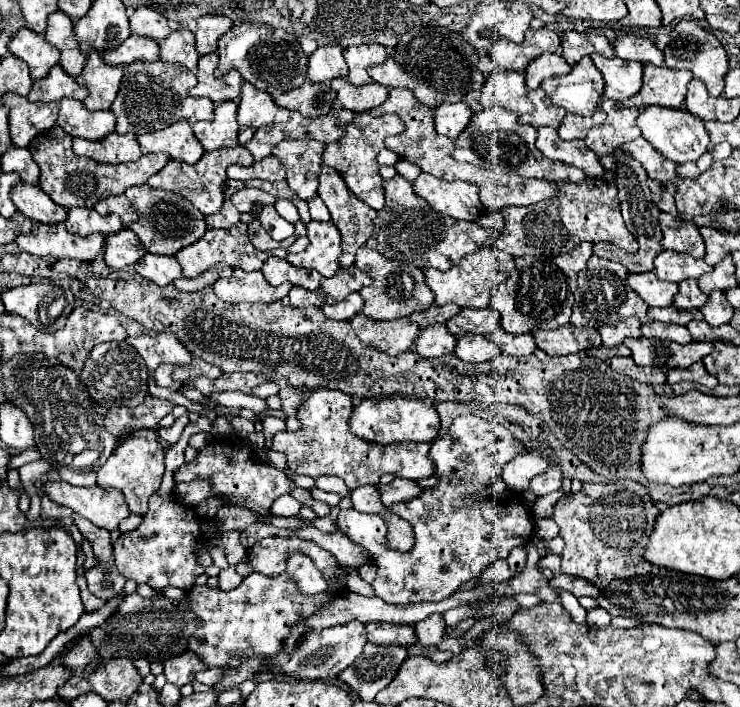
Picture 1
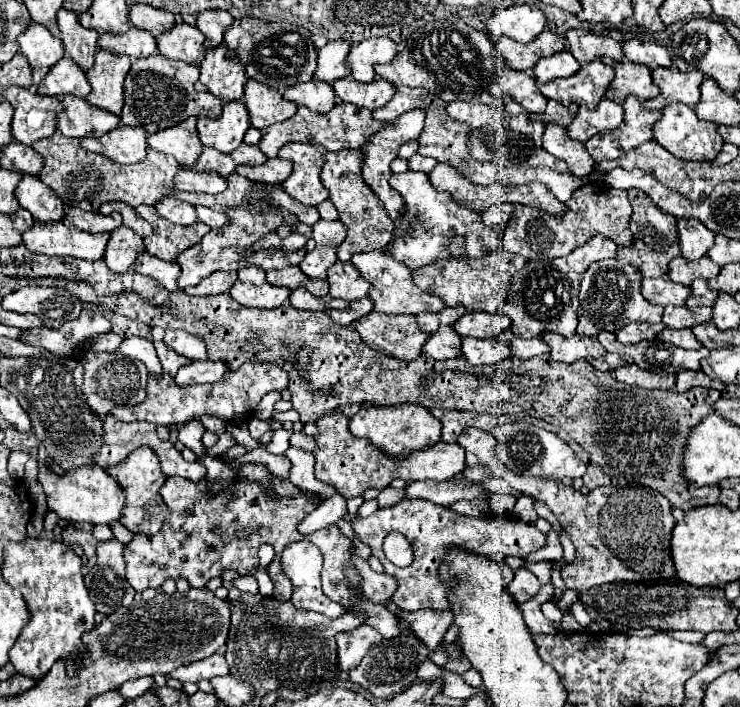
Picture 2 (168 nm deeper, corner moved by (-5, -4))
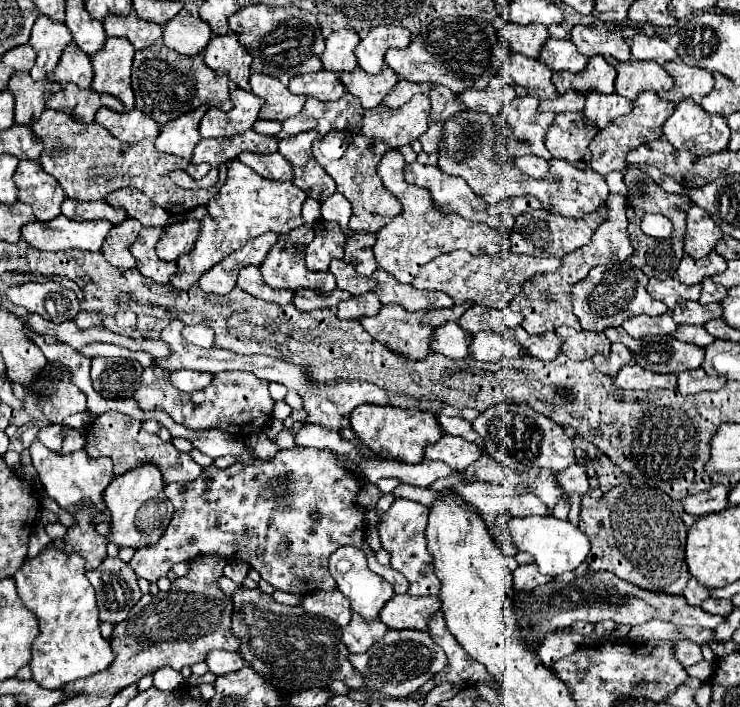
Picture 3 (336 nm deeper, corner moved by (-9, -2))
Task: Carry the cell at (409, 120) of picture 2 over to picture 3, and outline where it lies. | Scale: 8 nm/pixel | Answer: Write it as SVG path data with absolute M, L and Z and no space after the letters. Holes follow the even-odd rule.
M389 149L387 155L383 155L381 163L377 165L377 175L381 177L385 189L391 191L401 201L401 207L403 207L401 213L391 221L391 225L383 227L377 233L373 253L381 269L393 273L395 279L403 283L411 283L415 275L419 273L419 269L441 253L465 249L471 255L493 255L507 249L507 239L503 239L499 231L487 225L471 223L459 215L443 215L441 211L433 209L429 191L405 183L403 167L405 167L403 155L397 149Z

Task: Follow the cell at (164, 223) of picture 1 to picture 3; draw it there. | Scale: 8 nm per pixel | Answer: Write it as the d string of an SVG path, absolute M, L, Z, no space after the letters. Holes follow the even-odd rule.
M179 221L171 223L163 229L161 239L155 245L155 251L161 261L177 261L179 255L189 253L195 247L195 241L201 235L201 223L199 221Z

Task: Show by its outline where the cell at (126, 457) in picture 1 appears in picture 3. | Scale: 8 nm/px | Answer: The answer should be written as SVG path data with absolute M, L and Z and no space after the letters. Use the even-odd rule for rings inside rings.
M151 461L137 465L133 471L117 475L103 493L107 511L111 513L111 541L117 545L143 547L159 541L173 517L173 503L163 491L165 483L159 473L159 467Z

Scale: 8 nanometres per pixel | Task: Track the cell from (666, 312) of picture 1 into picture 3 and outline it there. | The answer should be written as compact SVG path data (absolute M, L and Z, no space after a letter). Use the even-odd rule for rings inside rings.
M683 301L677 303L675 309L671 311L675 323L687 323L687 325L703 325L711 319L721 317L721 305L709 303L709 305L699 305L697 301Z

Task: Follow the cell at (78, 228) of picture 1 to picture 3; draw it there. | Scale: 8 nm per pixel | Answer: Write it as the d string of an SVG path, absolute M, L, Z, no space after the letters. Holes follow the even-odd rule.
M65 199L61 207L63 215L67 219L77 219L77 221L95 221L95 219L107 219L113 225L119 225L121 221L127 219L127 213L123 209L115 209L105 201L75 201L75 199Z

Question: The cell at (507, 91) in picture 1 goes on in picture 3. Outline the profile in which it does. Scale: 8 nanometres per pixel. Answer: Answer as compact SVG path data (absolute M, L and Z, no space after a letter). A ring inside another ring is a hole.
M511 55L507 63L507 71L513 79L515 85L523 87L529 95L537 99L553 99L557 97L555 85L551 83L551 69L537 61L537 59L527 59L525 55Z

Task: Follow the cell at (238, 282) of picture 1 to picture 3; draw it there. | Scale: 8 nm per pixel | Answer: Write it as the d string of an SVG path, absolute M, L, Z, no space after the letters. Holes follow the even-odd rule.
M247 265L239 271L237 287L243 289L245 293L251 293L253 297L259 297L259 299L265 299L265 301L271 301L271 303L285 305L285 303L293 301L293 291L289 291L289 289L279 289L277 291L277 289L267 287L267 283L263 281L263 275L261 275L257 265Z

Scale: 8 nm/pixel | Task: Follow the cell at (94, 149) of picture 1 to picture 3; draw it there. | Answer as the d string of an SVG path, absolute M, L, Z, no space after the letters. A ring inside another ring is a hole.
M99 109L95 115L95 123L103 125L115 139L123 143L139 143L143 139L155 139L159 135L159 125L153 119L147 119L139 109L129 113L113 113L107 109Z

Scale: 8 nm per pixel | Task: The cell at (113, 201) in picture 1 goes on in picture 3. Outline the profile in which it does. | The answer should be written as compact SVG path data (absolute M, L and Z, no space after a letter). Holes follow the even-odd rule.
M119 189L105 197L111 207L121 207L129 217L143 223L143 227L165 227L169 223L169 213L155 205L149 197L135 189Z

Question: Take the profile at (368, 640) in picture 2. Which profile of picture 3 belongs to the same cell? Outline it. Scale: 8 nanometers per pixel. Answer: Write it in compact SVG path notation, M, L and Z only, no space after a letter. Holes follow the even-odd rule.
M353 615L351 623L343 629L343 641L349 653L365 653L373 643L385 637L389 627L385 623L367 623L361 615Z

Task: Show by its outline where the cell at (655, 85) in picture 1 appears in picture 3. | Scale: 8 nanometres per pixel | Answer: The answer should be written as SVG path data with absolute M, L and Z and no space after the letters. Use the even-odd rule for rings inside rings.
M679 59L667 61L665 71L673 77L675 85L671 91L659 93L663 101L673 101L673 103L679 103L683 99L701 101L713 87L713 75L707 69L689 67Z

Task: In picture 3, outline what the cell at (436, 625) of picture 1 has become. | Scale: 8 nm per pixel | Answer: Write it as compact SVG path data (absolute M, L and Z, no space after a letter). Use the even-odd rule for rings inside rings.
M393 595L391 603L383 607L383 615L379 619L391 629L429 631L429 621L437 611L441 611L439 597Z

